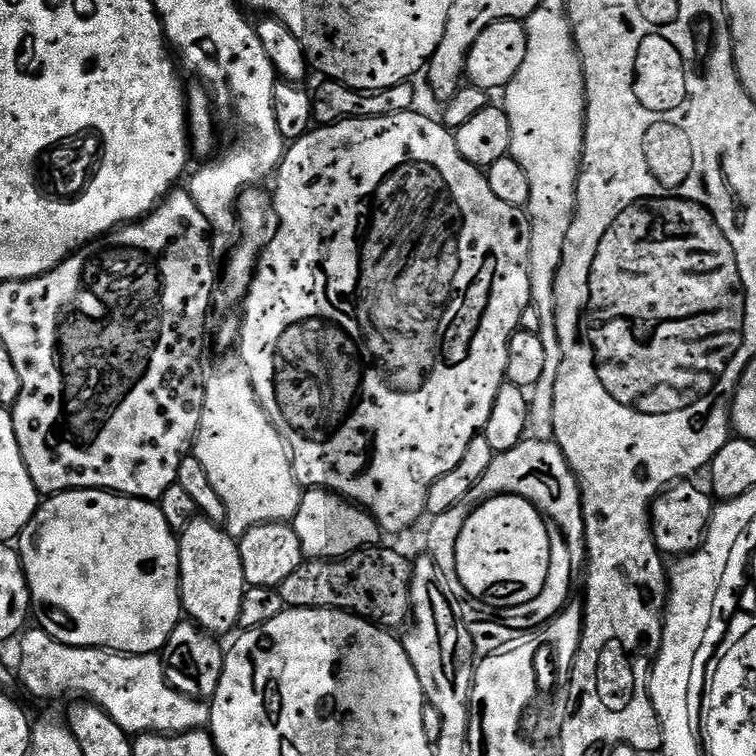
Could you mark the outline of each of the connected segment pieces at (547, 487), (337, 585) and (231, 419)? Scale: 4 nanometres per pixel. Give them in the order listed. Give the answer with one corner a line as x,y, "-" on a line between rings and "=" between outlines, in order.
525,438
518,446
514,446
514,450
495,453
486,474
482,474
482,482
478,482
478,486
474,486
474,490
470,490
470,494
466,494
466,498
462,498
458,506
451,508
452,516
456,516
452,524
460,524
460,516
468,516
476,505
501,495
521,496
524,500
531,501
541,515
556,524
558,530
562,530
566,546
570,546
570,562
573,569
580,570
585,567
588,547
584,507
580,501
580,482
555,440
=
384,547
362,548
338,560
308,560
298,566
279,586
285,608
333,608
353,612
385,630
403,629
412,614
412,564
402,553
=
220,372
207,377
194,455
226,508
224,524
229,536
239,538
246,530
270,522
295,521
302,489
294,478
288,446
268,421
247,372

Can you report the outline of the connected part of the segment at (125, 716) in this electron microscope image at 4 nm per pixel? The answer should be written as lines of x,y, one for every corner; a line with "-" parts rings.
39,626
29,627
27,631
23,633
19,643
20,642
20,680
28,687
28,692
32,696
48,696
51,692
56,696
64,696
67,692
77,692
77,694
80,695
77,697
98,705
107,716
114,718
114,722
118,722
118,726
122,726
124,732
129,734
175,734
177,732
198,732
207,729
212,723
212,709
205,701
196,700
193,696
182,694
178,690
174,690
174,686
170,686
170,682
166,682
164,661
159,655
126,656
123,652
109,652
107,648
71,648
68,644
63,644
54,638
50,638
50,634
46,634

